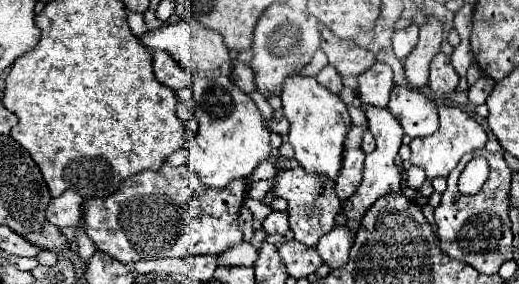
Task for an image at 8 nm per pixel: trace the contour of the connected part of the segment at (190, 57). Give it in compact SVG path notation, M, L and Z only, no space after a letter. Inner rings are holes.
M196 20L168 24L148 36L140 36L140 42L146 48L166 50L178 64L182 64L194 88L196 102L196 118L198 118L198 134L186 144L188 148L188 164L198 172L198 176L208 186L222 188L236 178L248 178L256 164L266 160L272 152L270 130L262 124L262 114L252 102L248 94L244 94L232 82L232 58L228 48L222 42L222 36L214 30L204 28Z

